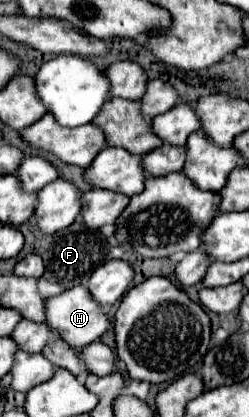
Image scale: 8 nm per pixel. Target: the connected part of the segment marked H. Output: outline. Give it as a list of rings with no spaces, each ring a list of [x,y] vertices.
[[[75,286],[59,296],[49,298],[47,300],[47,324],[55,328],[61,334],[61,338],[69,342],[71,346],[87,346],[95,342],[97,338],[101,338],[111,328],[109,316],[103,312],[101,304],[91,296],[91,292],[85,286]]]

